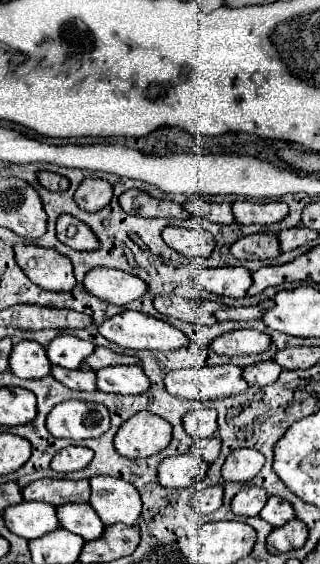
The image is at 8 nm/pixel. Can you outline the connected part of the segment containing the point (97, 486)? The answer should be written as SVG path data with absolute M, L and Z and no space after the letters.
M113 476L91 478L89 504L105 522L105 526L111 526L111 524L135 526L141 514L141 498L137 488Z

